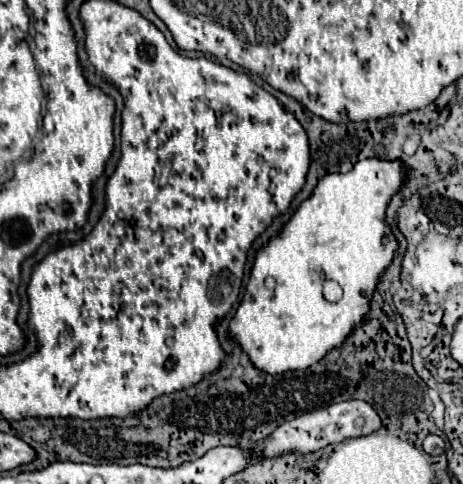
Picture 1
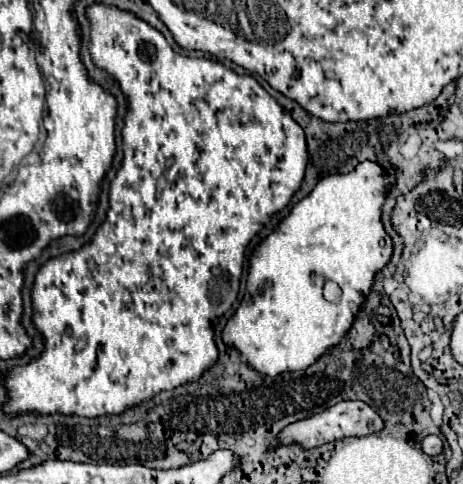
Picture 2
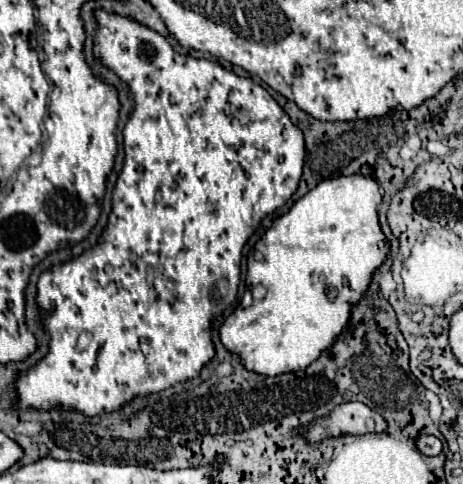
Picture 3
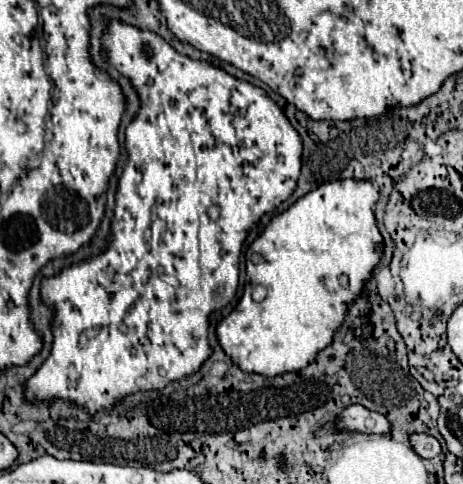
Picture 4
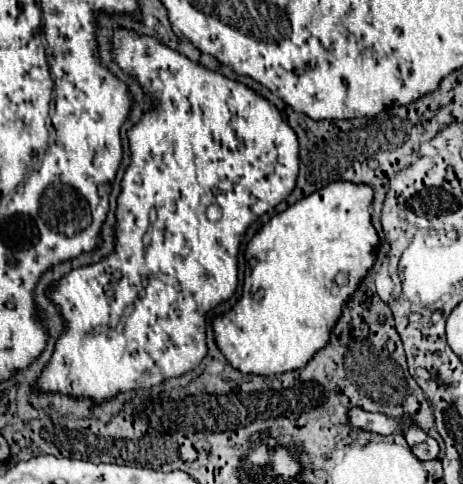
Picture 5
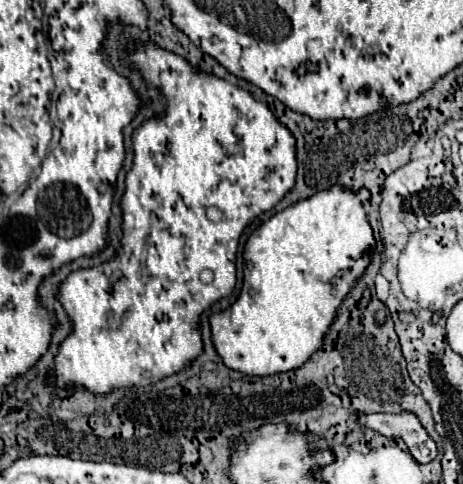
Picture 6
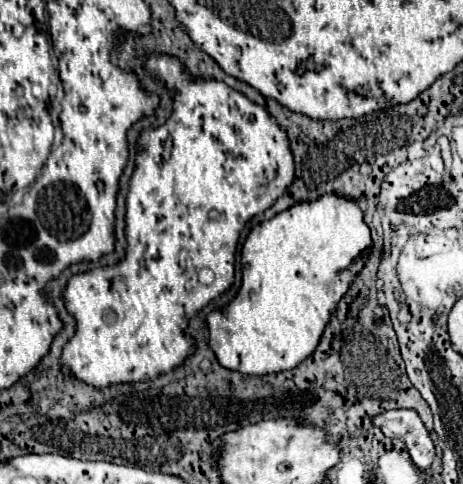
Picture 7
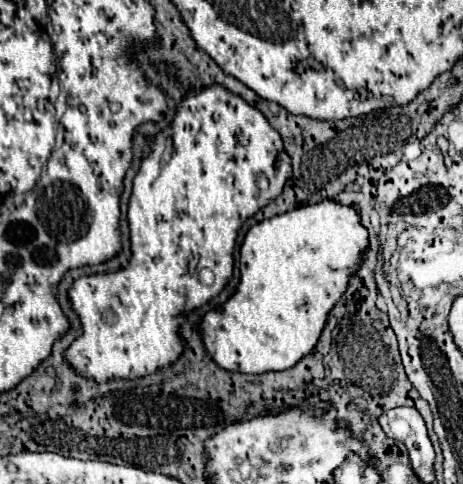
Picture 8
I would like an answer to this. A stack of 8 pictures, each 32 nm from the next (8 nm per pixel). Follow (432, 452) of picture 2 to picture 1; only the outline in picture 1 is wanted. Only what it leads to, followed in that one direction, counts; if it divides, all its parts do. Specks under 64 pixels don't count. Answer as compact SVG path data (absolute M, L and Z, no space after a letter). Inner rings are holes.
M426 436L424 438L424 450L430 454L430 456L440 456L444 452L444 440L440 436Z

